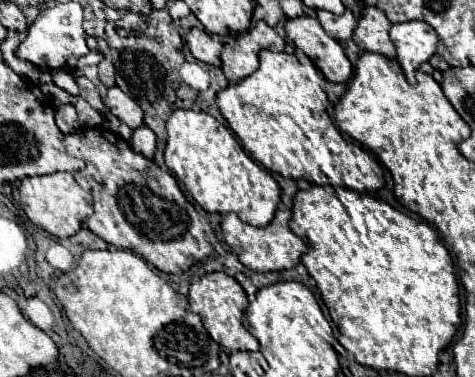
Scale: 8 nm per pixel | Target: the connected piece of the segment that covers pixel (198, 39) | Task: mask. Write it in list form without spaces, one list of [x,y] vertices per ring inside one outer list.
[[[191,28],[191,32],[187,34],[187,46],[199,62],[205,62],[211,66],[221,66],[221,58],[219,58],[221,42],[213,36],[209,36],[205,30]]]

